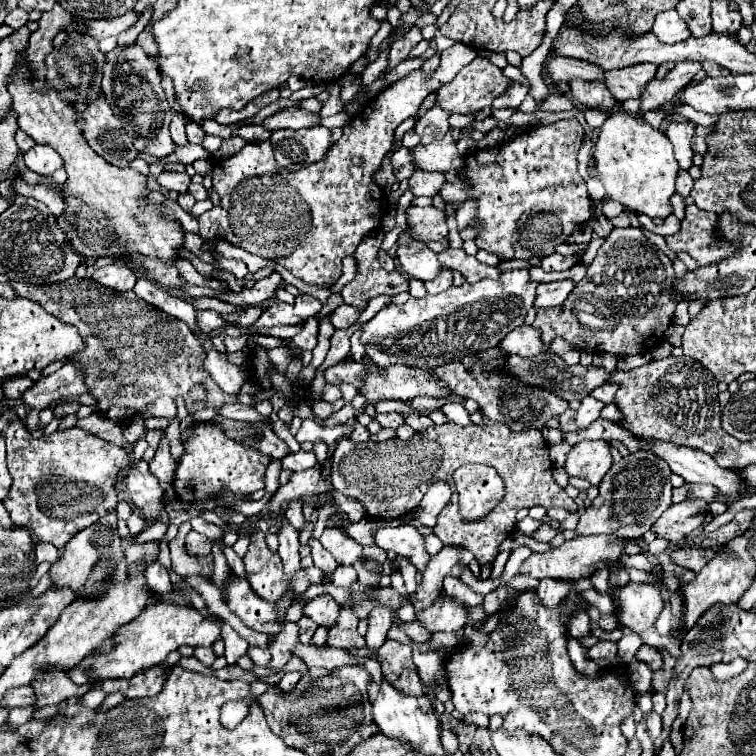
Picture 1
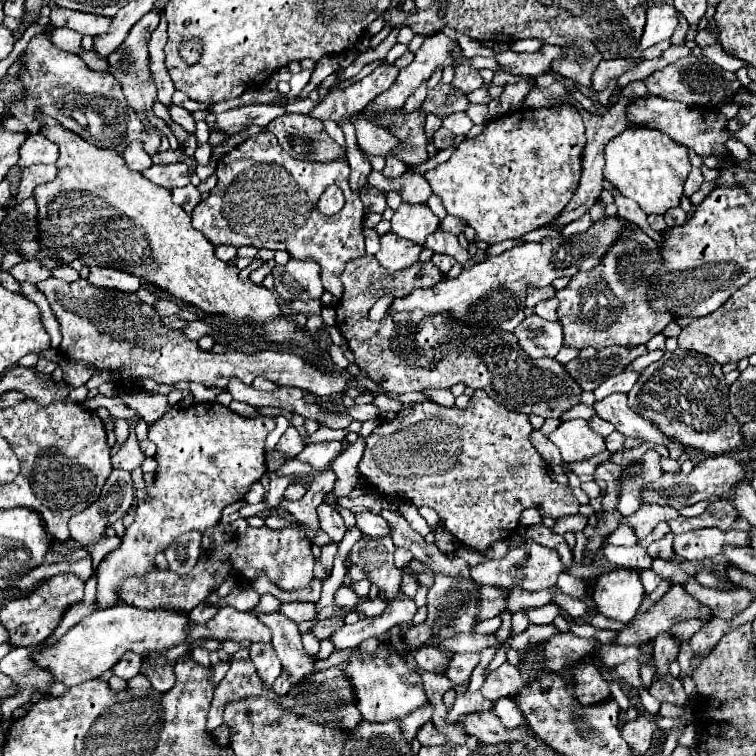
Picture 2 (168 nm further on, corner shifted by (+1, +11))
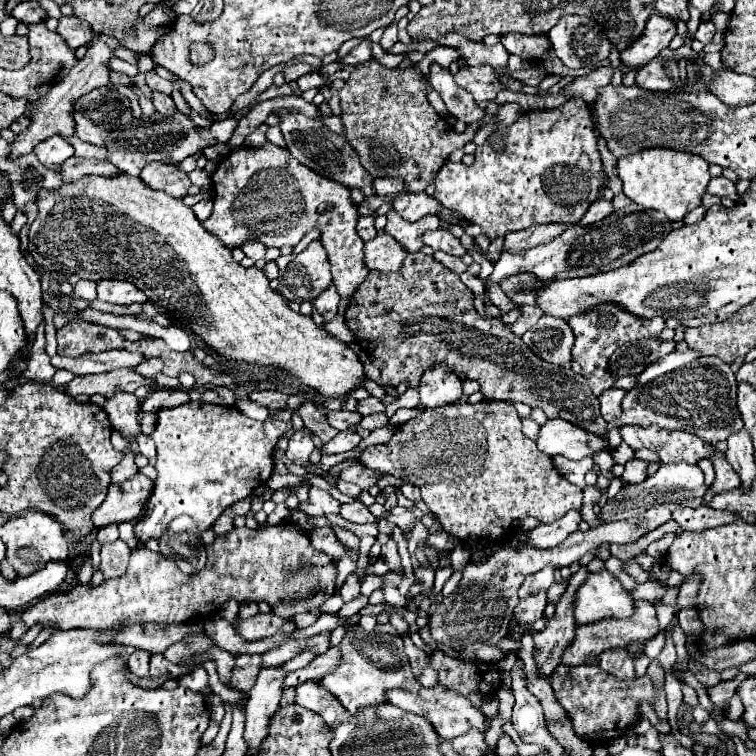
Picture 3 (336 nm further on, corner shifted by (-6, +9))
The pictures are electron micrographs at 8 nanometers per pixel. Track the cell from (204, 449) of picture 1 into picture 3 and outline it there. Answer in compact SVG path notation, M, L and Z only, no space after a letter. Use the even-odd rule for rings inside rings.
M189 402L177 408L163 408L157 412L157 426L151 434L155 446L157 446L157 480L155 488L151 492L151 498L147 500L145 514L135 524L135 538L141 546L145 546L149 540L159 540L163 536L163 530L177 518L177 516L191 516L199 532L205 532L213 526L213 522L221 516L225 508L231 504L251 496L259 486L263 486L271 474L273 474L273 452L277 440L291 430L291 422L281 420L251 420L239 410L231 406L219 406L219 404L203 404L203 402Z

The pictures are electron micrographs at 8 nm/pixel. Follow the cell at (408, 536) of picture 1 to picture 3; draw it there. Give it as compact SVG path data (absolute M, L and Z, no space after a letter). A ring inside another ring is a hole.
M351 502L351 504L341 504L341 512L339 512L345 520L349 522L357 522L357 524L375 524L377 518L367 510L365 504L361 502Z

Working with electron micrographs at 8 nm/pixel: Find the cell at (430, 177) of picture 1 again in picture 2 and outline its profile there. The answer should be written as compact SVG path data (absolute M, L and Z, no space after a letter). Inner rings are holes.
M408 172L394 180L388 180L380 174L380 190L398 192L402 196L402 202L408 202L408 204L426 204L428 198L432 196L432 188L426 182L426 178L420 174L408 174Z

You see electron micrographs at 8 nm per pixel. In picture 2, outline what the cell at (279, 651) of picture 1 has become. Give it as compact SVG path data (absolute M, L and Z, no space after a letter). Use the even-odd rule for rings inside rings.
M252 644L250 646L250 658L256 666L256 672L260 680L264 682L264 688L272 688L274 680L282 674L280 660L276 660L276 652L272 652L270 644Z

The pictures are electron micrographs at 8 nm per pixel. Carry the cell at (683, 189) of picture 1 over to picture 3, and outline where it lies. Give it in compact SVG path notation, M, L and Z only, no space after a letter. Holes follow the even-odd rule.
M723 176L713 178L713 180L707 184L707 192L709 192L709 194L715 194L715 196L727 196L727 198L731 198L731 200L737 200L737 198L739 198L739 194L737 194L737 190L735 190L735 184L733 184L731 180L723 178Z

